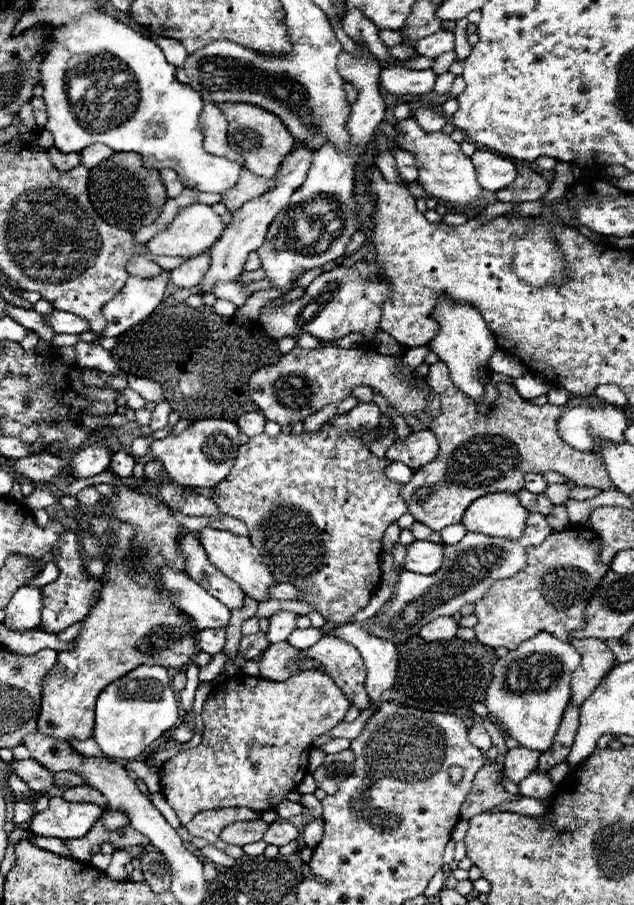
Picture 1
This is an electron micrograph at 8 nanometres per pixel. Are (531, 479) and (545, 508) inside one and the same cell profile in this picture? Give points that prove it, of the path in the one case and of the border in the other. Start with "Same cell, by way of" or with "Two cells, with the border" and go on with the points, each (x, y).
Two cells, with the border (525, 489), (528, 489), (530, 492), (535, 492), (536, 494), (545, 493)

